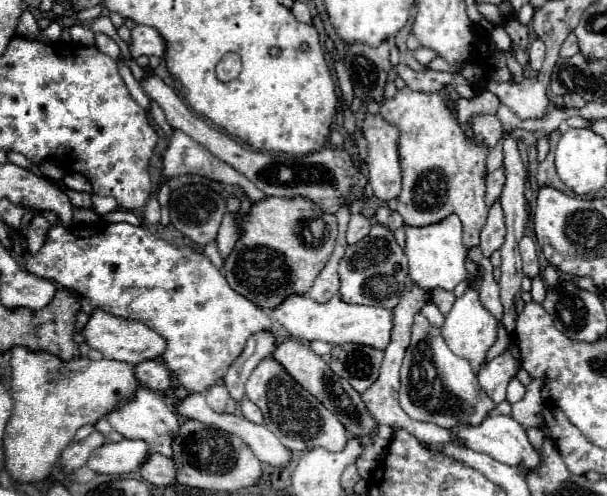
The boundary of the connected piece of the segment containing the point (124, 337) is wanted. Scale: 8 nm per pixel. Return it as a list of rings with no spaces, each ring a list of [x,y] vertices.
[[[94,310],[92,318],[86,324],[84,330],[84,338],[86,342],[100,350],[104,354],[104,358],[108,360],[120,360],[120,362],[128,362],[128,364],[140,364],[146,360],[156,360],[164,354],[166,350],[166,338],[162,338],[158,332],[150,330],[148,326],[144,326],[138,320],[124,320],[124,318],[114,318],[102,310]]]

